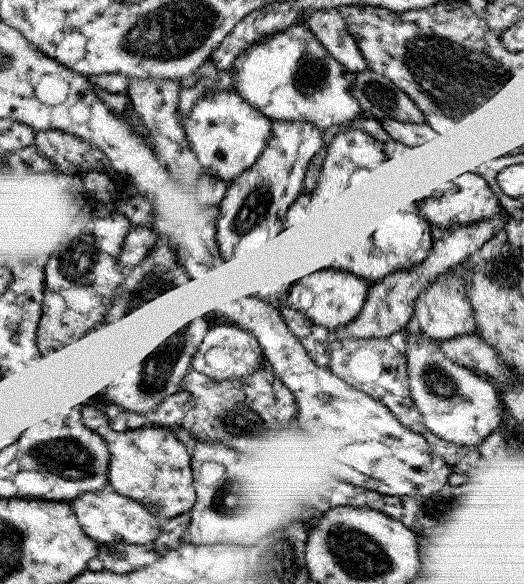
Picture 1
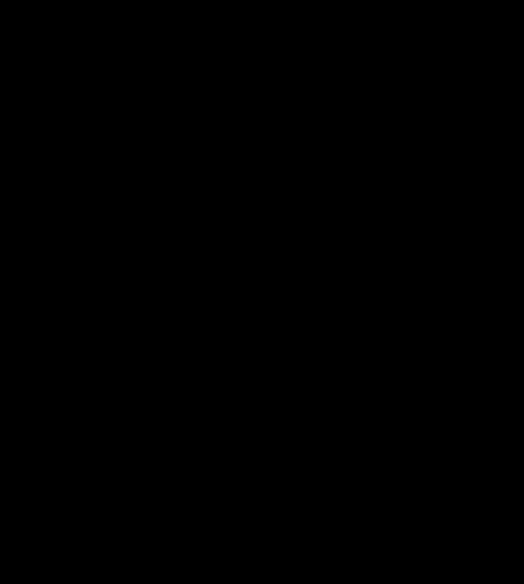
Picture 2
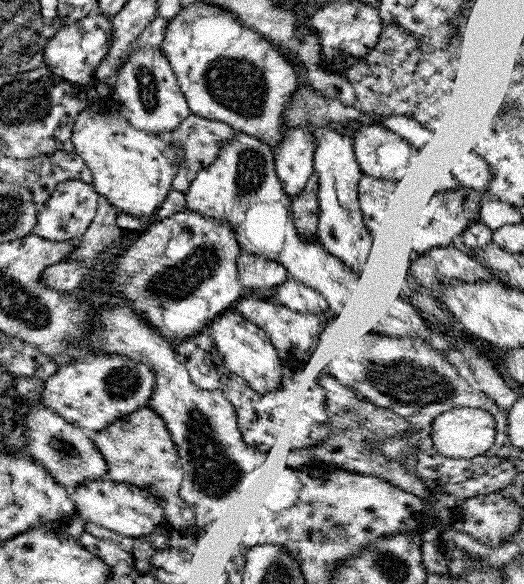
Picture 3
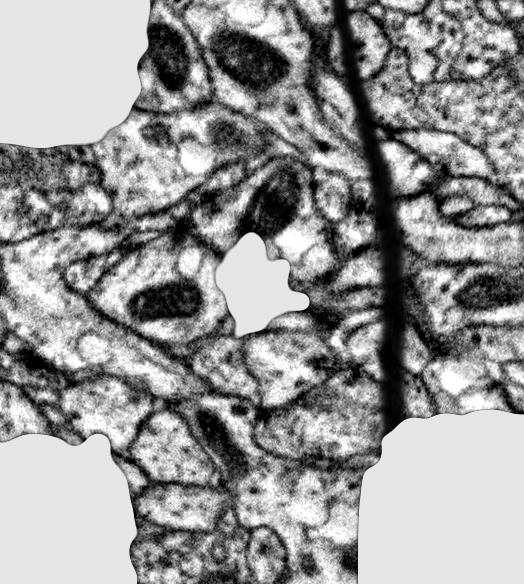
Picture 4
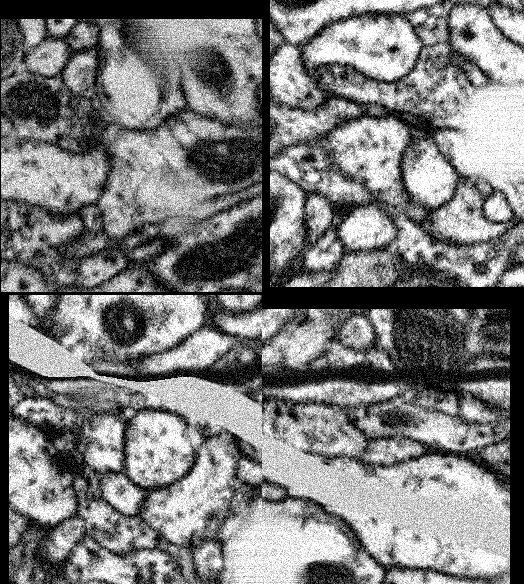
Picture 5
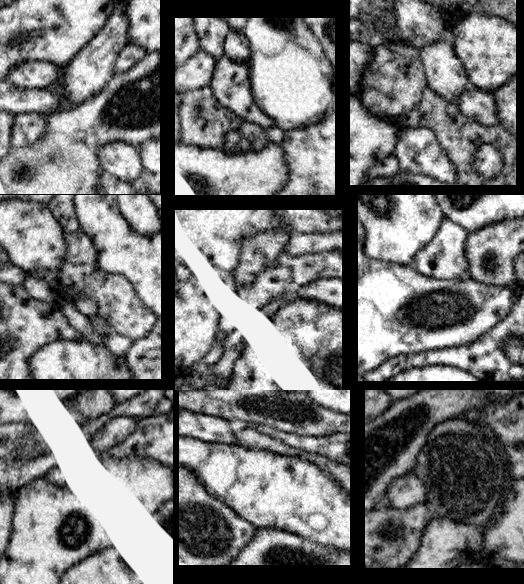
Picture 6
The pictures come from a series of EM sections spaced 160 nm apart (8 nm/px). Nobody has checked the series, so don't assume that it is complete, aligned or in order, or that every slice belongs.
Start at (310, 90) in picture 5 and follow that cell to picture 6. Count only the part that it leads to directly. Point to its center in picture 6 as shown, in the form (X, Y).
(445, 258)

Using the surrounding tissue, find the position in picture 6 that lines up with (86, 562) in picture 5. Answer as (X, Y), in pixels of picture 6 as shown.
(417, 164)

